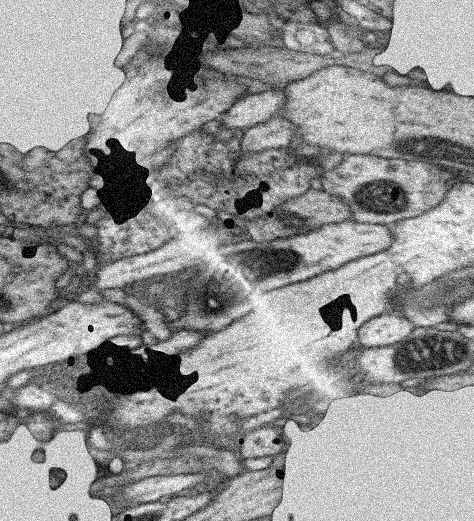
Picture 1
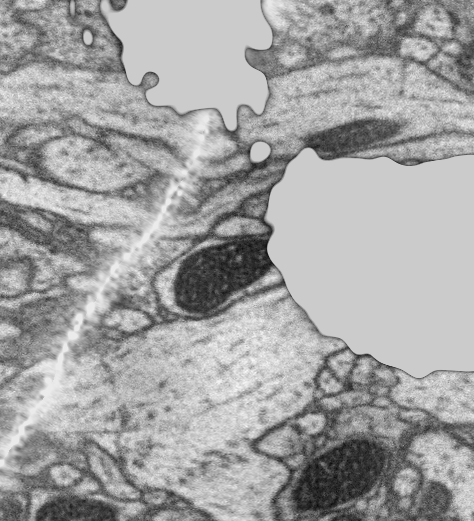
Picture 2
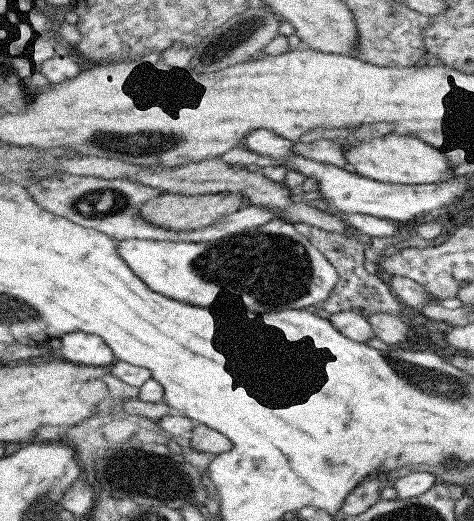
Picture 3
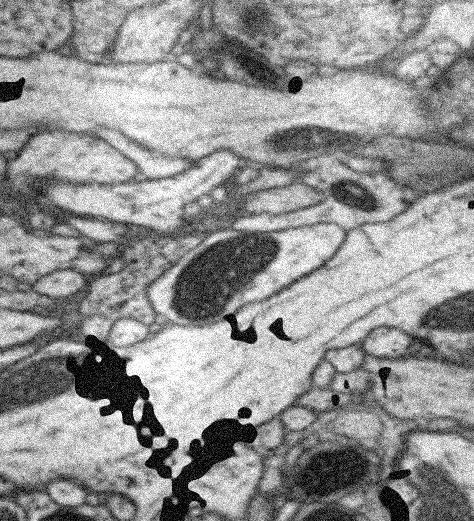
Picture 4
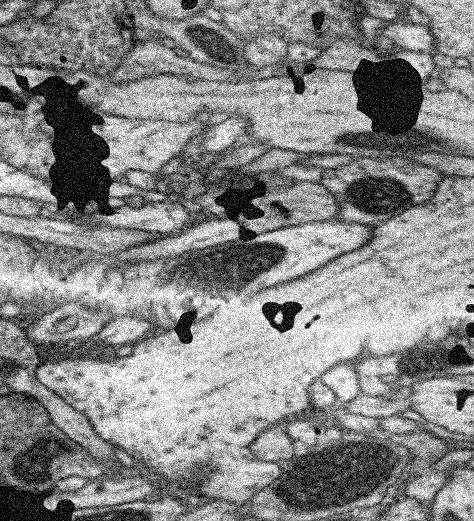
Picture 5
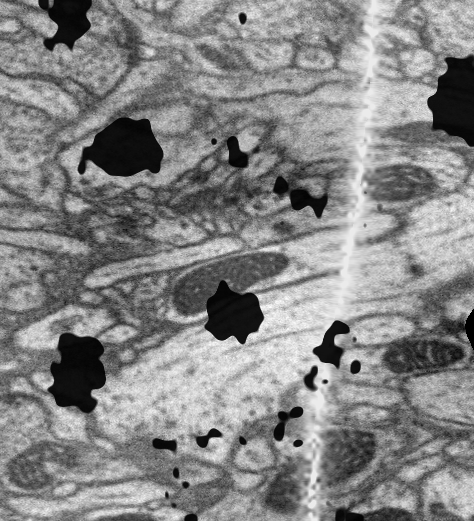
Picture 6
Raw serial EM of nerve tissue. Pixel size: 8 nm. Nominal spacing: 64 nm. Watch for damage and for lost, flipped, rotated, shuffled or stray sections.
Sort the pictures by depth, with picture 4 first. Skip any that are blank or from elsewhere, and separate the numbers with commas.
4, 3, 2, 5, 6, 1

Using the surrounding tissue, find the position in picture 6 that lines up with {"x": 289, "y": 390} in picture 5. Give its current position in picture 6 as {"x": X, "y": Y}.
{"x": 272, "y": 393}

